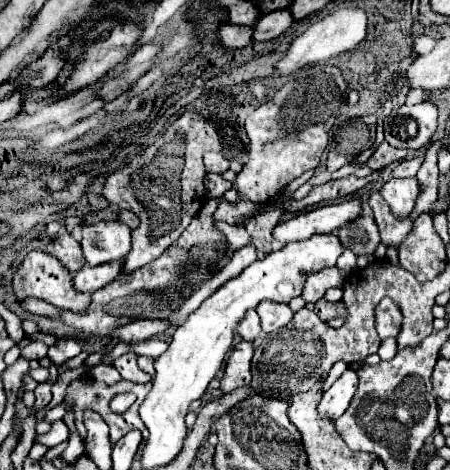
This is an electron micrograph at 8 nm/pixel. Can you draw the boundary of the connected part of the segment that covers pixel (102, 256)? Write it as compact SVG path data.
M100 221L82 227L82 253L88 267L124 259L130 253L130 227L120 221Z

